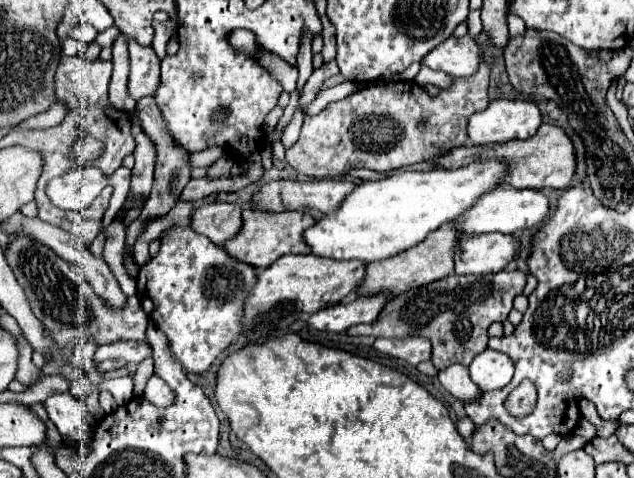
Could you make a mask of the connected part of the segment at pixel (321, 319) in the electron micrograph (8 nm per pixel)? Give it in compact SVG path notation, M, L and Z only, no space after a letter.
M367 296L367 298L355 298L351 302L339 302L333 306L327 306L315 316L307 320L309 328L313 330L325 330L325 332L345 332L349 326L355 324L371 324L375 316L381 312L383 304L391 300L391 296Z

